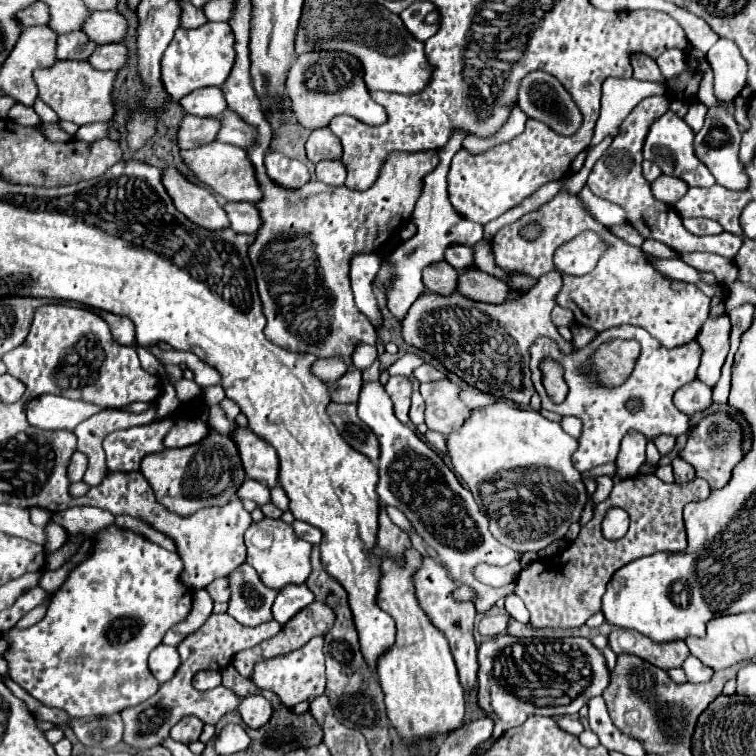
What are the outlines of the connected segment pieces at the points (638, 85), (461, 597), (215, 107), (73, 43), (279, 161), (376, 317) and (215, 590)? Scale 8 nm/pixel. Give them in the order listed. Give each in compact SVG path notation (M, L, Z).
M606 79L602 85L602 111L600 111L600 119L594 128L594 134L589 147L586 149L588 152L591 147L597 145L604 139L604 137L616 137L620 125L624 123L624 119L628 117L628 113L646 97L650 95L664 95L666 89L660 83L652 83L652 81L638 81L638 79Z
M456 583L456 589L452 591L452 597L454 597L456 601L474 601L476 593L472 593L472 589L468 589L466 585Z
M218 87L196 89L190 95L186 95L180 101L180 105L184 107L186 113L196 117L220 117L228 109L224 93Z
M82 31L66 33L58 37L58 59L74 59L74 61L88 61L92 51L98 45Z
M276 151L266 153L264 165L266 165L268 177L284 189L300 189L310 181L308 167L296 159L284 157L282 153L276 153Z
M360 253L350 261L350 281L354 291L356 307L372 321L374 327L382 325L382 317L376 307L376 299L372 293L372 281L380 269L378 253Z
M216 579L206 587L212 595L214 601L228 601L230 597L230 589L228 589L228 579Z

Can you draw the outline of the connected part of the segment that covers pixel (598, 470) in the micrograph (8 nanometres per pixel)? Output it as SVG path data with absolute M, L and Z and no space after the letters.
M606 463L606 465L600 465L600 467L594 467L594 469L582 473L582 479L586 477L598 477L598 475L616 475L616 465L614 463Z

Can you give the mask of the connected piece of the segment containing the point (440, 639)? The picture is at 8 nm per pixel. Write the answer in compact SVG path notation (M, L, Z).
M374 547L374 553L380 557L382 565L376 603L396 621L396 641L376 661L378 681L386 695L388 717L406 743L418 743L422 737L428 735L442 739L446 733L462 725L464 689L458 681L456 665L448 649L446 637L432 625L430 617L424 613L416 599L412 581L414 575L402 573L420 569L422 555L414 547L410 547L402 555L404 565L398 565L390 555L378 551L378 547Z

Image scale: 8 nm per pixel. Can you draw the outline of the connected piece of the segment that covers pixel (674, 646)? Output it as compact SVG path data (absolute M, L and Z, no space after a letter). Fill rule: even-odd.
M614 629L608 635L608 647L620 655L620 653L630 653L636 655L664 671L670 671L674 667L682 667L682 663L686 661L686 657L690 655L688 647L684 641L670 641L670 643L656 643L650 637L644 637L642 633L636 631L624 631L624 629ZM628 633L632 637L632 645L630 647L622 647L620 645L620 635Z

